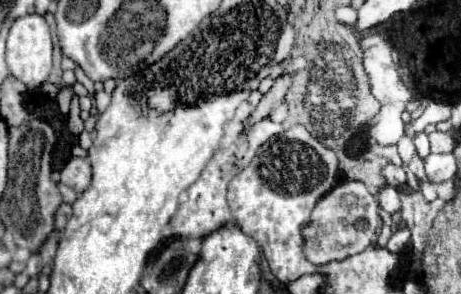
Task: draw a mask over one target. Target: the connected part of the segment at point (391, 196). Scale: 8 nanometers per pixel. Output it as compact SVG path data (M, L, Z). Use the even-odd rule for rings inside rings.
M381 186L381 188L377 190L377 200L379 200L381 208L383 208L385 212L389 212L389 214L393 214L393 212L397 212L397 210L401 208L399 192L397 192L397 188L393 188L393 186Z

